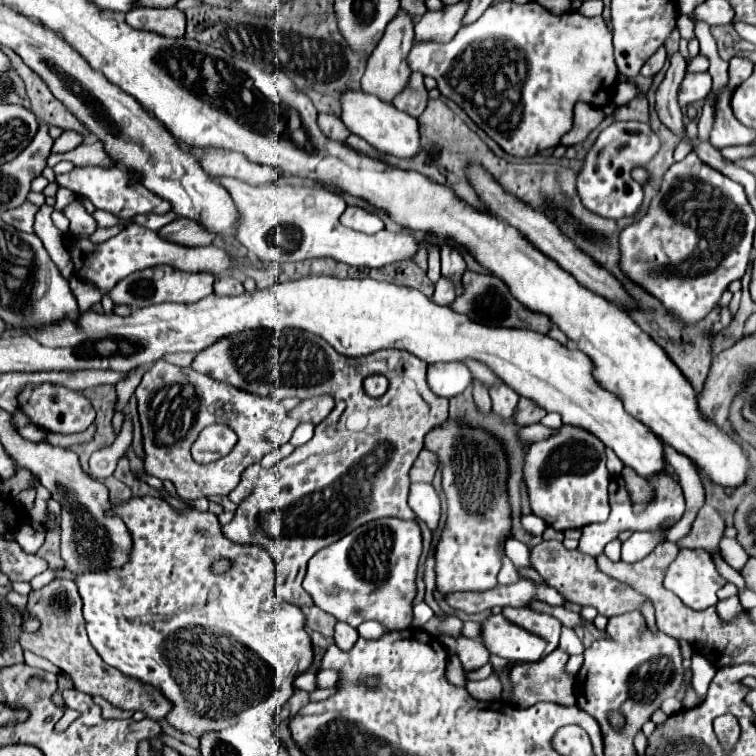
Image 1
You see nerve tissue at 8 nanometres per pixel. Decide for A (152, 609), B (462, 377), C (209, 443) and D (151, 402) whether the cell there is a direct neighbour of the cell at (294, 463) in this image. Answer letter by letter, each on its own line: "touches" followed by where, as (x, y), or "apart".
A: touches (271, 559)
B: touches (431, 389)
C: apart
D: touches (234, 385)

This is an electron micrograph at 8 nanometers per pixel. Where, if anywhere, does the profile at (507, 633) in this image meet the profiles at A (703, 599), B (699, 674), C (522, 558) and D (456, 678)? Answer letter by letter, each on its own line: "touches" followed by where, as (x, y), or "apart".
A: apart
B: apart
C: apart
D: apart

